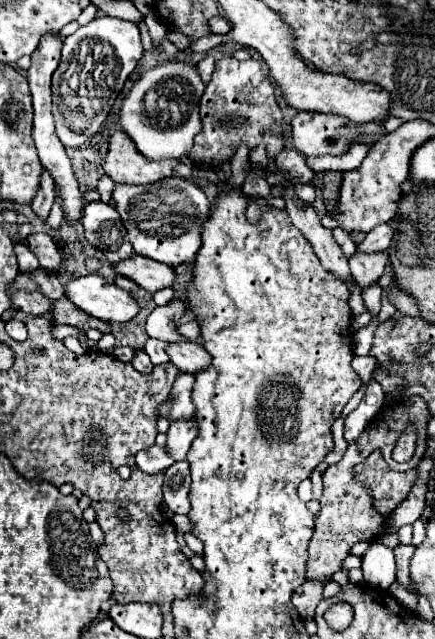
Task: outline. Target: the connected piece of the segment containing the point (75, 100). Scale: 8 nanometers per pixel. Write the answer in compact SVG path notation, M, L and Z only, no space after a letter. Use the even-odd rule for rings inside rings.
M116 17L94 19L64 39L62 61L52 77L52 115L62 145L84 145L98 133L142 51L138 25Z

